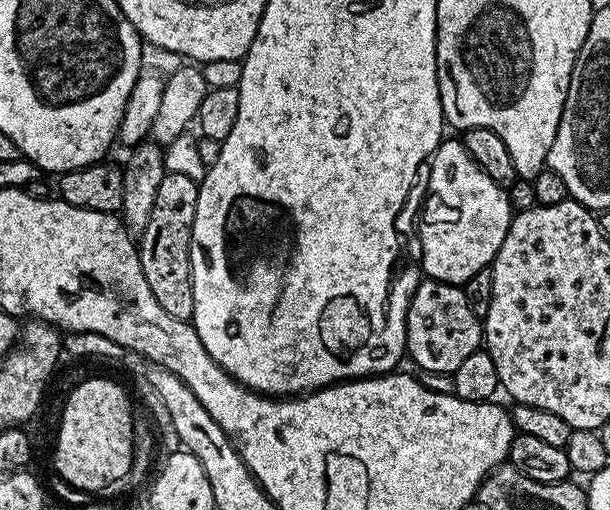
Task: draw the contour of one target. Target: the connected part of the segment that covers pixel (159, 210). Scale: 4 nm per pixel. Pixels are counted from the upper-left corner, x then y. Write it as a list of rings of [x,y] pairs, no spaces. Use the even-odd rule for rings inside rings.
[[[182,173],[164,174],[161,185],[157,185],[157,197],[153,201],[153,213],[138,236],[137,246],[141,269],[157,305],[169,313],[169,317],[190,320],[193,313],[193,285],[191,284],[191,234],[197,213],[199,183]]]

